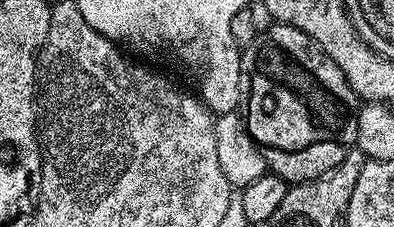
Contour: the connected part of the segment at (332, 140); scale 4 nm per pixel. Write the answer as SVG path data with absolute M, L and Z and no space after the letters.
M273 23L268 29L257 32L255 39L246 46L240 58L240 96L243 98L242 116L248 124L248 130L254 143L263 151L269 170L286 182L313 181L326 175L334 167L338 167L346 159L348 150L355 146L358 135L358 115L360 114L356 92L346 83L346 75L338 71L338 63L334 63L334 59L330 59L330 55L326 55L326 51L322 51L322 47L318 47L318 43L310 39L310 35L306 35L306 31L298 27Z

